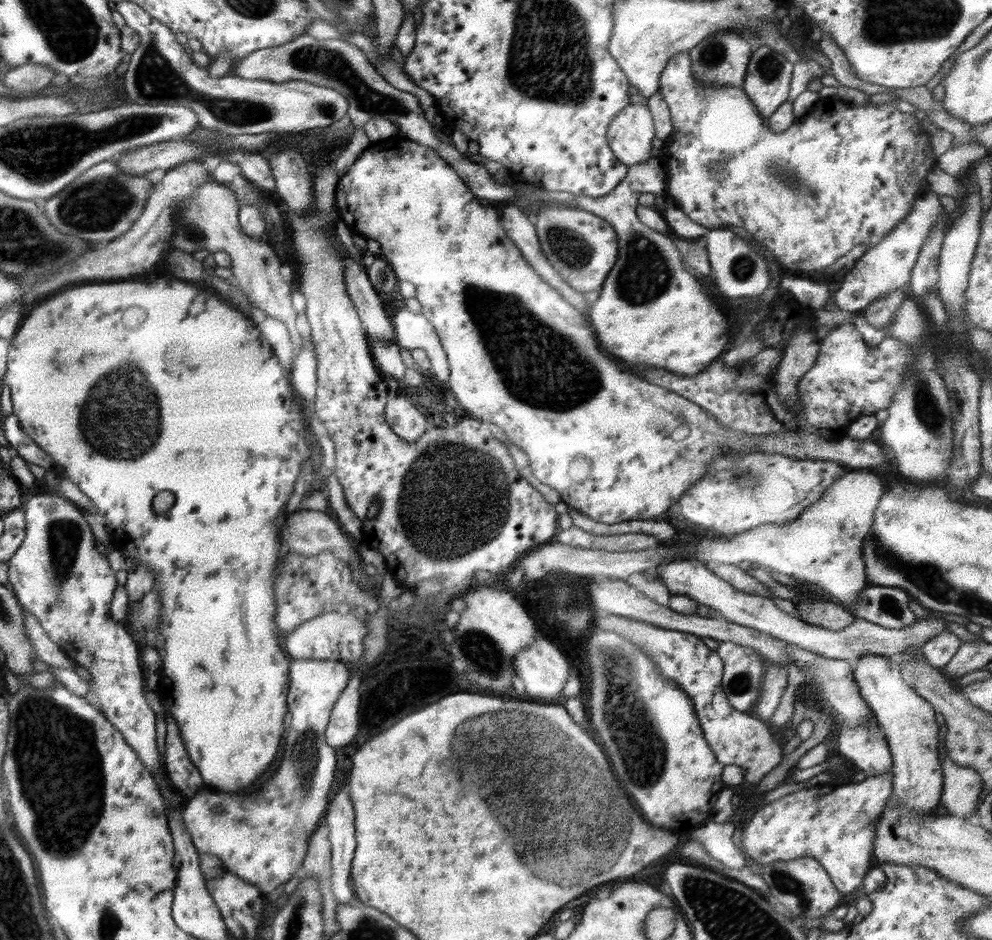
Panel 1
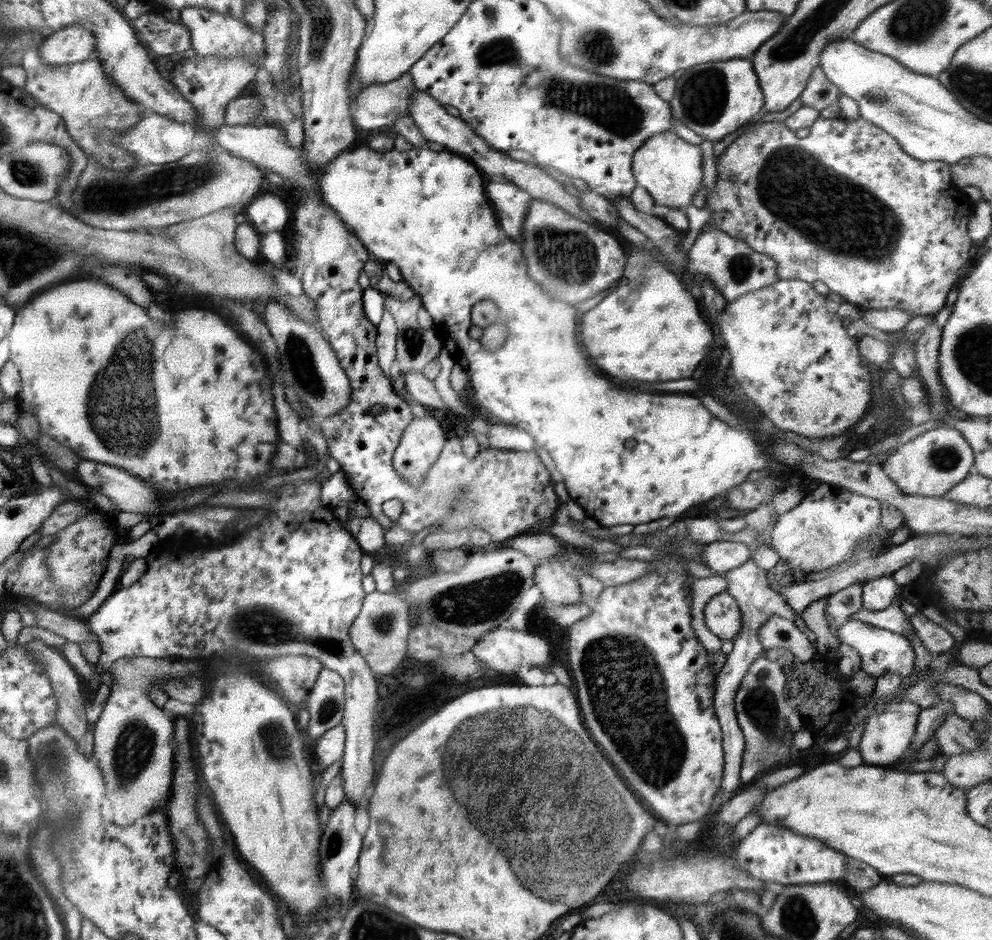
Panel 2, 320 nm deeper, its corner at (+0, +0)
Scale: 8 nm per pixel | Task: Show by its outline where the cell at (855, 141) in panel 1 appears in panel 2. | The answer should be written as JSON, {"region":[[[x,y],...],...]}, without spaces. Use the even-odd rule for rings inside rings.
{"region":[[[818,117],[816,122],[809,128],[810,134],[805,138],[798,138],[794,134],[793,130],[790,130],[783,122],[768,122],[762,123],[759,127],[752,127],[740,134],[740,137],[736,138],[731,144],[726,147],[722,154],[717,156],[716,168],[718,168],[717,181],[715,182],[715,187],[711,188],[711,192],[708,192],[706,199],[706,207],[711,208],[713,218],[711,219],[715,228],[721,229],[724,232],[727,232],[730,236],[736,237],[738,240],[743,240],[750,248],[753,248],[756,252],[761,252],[762,254],[768,254],[772,258],[775,258],[777,262],[777,275],[780,280],[803,280],[807,283],[824,282],[828,286],[829,290],[840,294],[844,298],[845,302],[850,304],[855,304],[862,312],[865,312],[870,309],[882,310],[883,308],[899,308],[900,310],[905,310],[909,312],[913,317],[920,315],[932,315],[933,313],[939,312],[946,302],[946,297],[950,288],[955,282],[960,281],[960,270],[962,270],[962,265],[968,262],[970,258],[970,248],[972,248],[973,240],[967,235],[968,234],[968,221],[971,211],[971,201],[964,195],[961,189],[956,188],[953,182],[951,181],[950,168],[952,166],[948,165],[947,162],[940,162],[939,160],[929,160],[929,162],[922,162],[921,160],[916,160],[913,156],[910,156],[907,152],[903,151],[903,148],[898,144],[898,141],[886,131],[882,130],[880,127],[864,120],[862,117],[855,119],[854,121],[848,121],[845,119],[839,118],[822,118]]]}

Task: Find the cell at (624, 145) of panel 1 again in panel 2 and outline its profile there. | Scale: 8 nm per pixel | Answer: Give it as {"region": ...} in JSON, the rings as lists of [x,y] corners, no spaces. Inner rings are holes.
{"region":[[[667,130],[648,138],[635,152],[632,173],[637,184],[649,192],[659,211],[665,208],[686,210],[696,192],[704,189],[702,163],[702,150],[698,145],[688,144],[674,131]]]}

